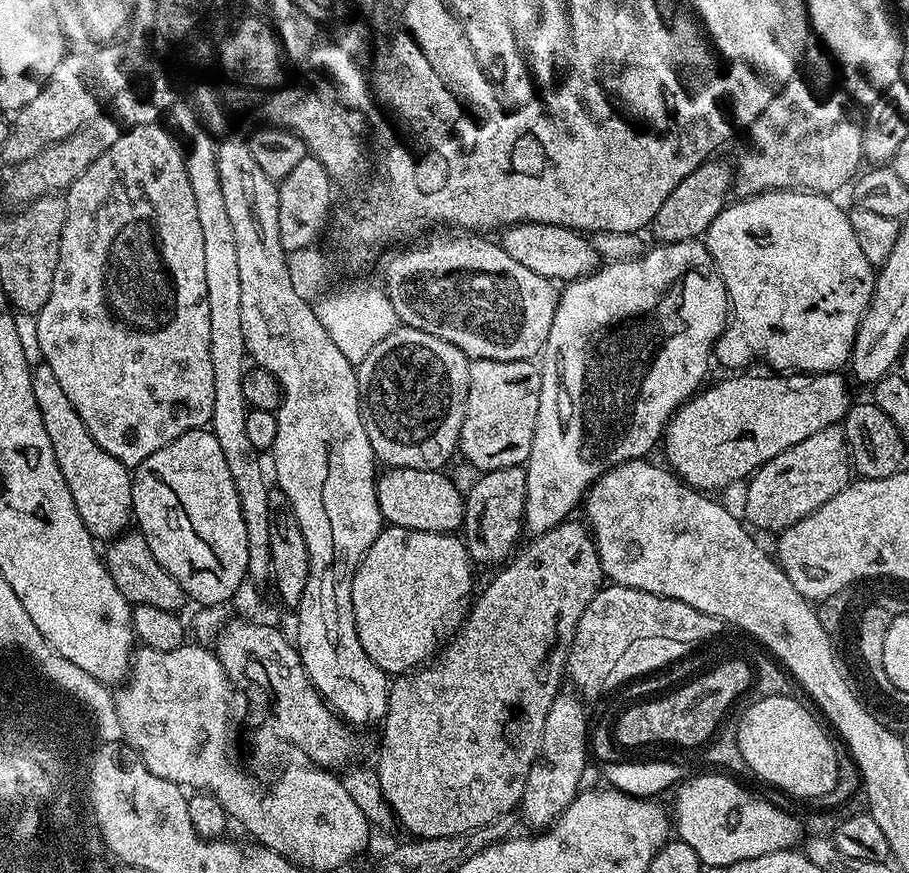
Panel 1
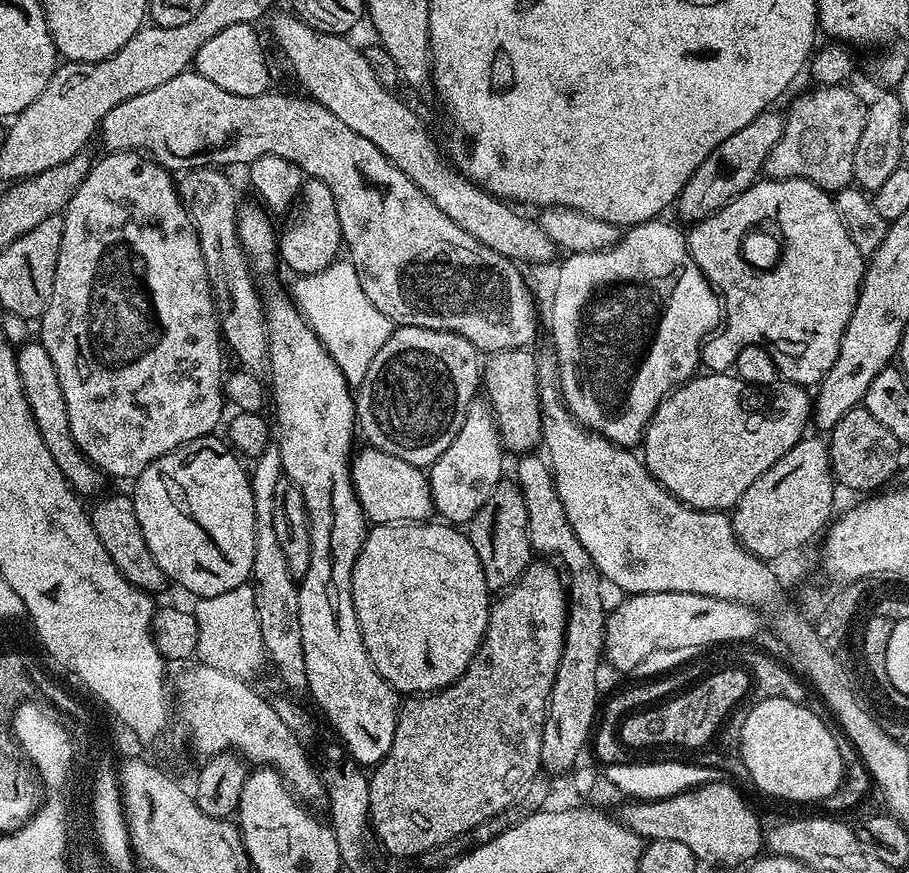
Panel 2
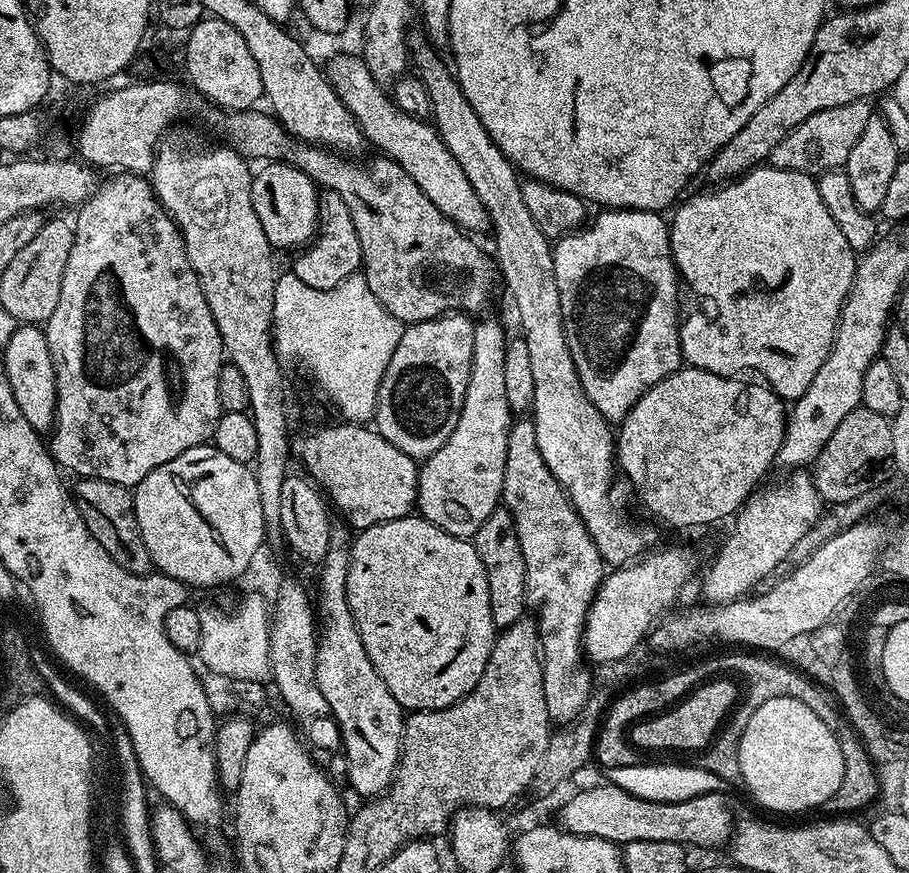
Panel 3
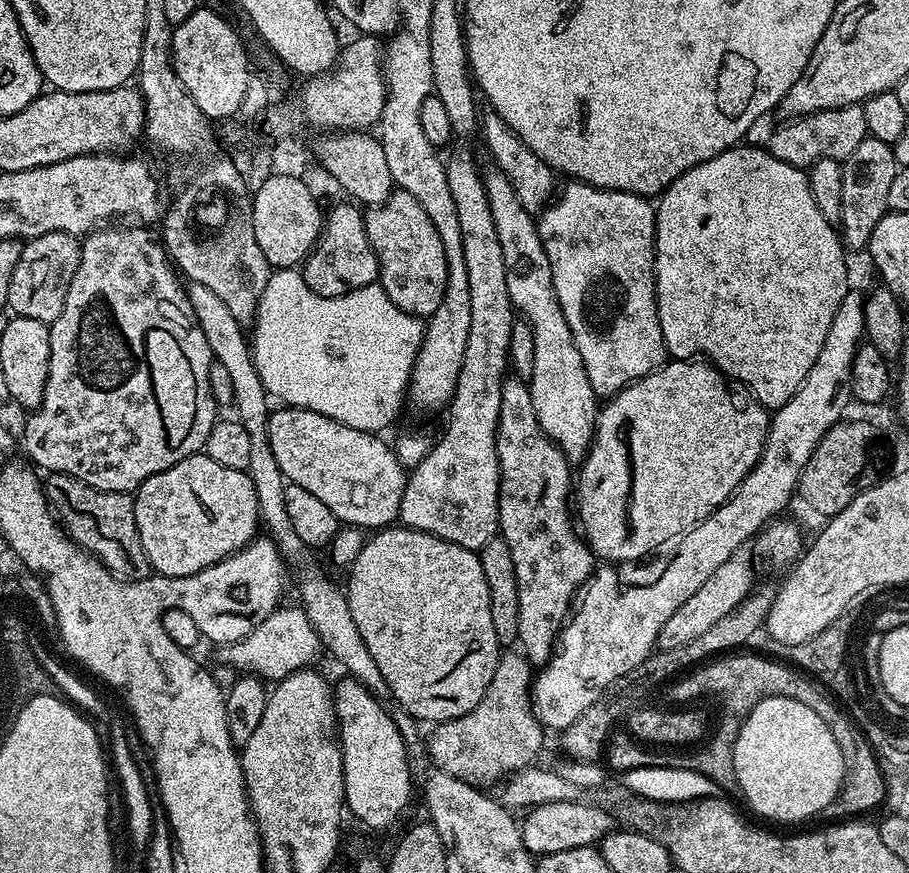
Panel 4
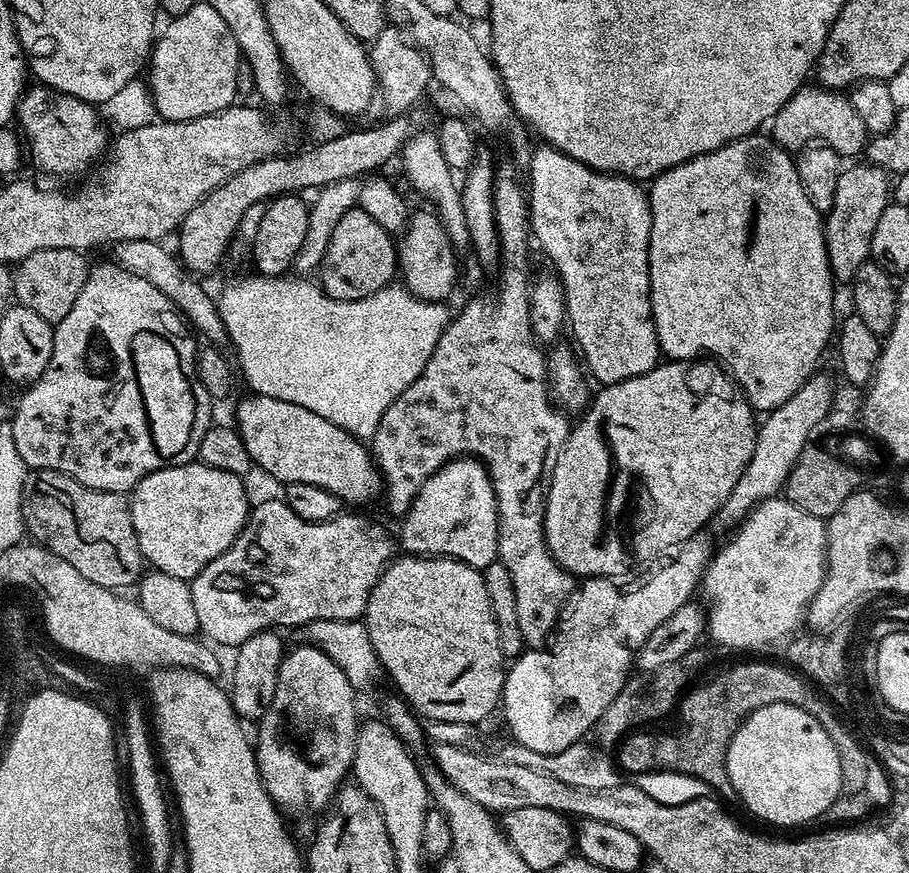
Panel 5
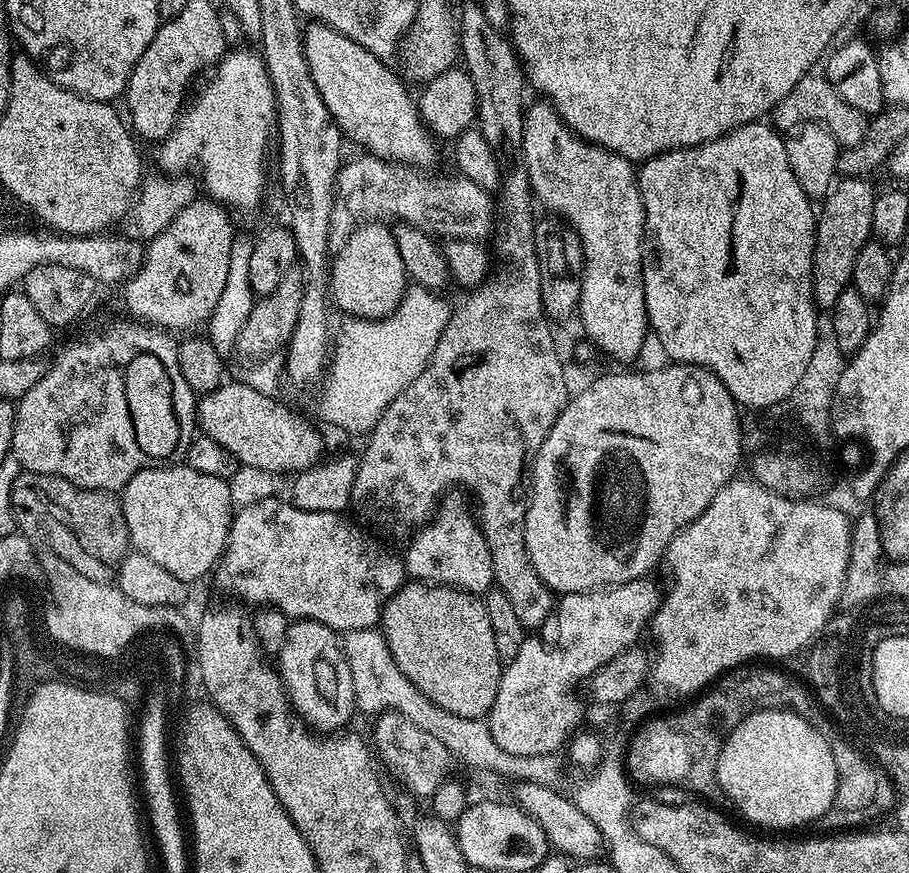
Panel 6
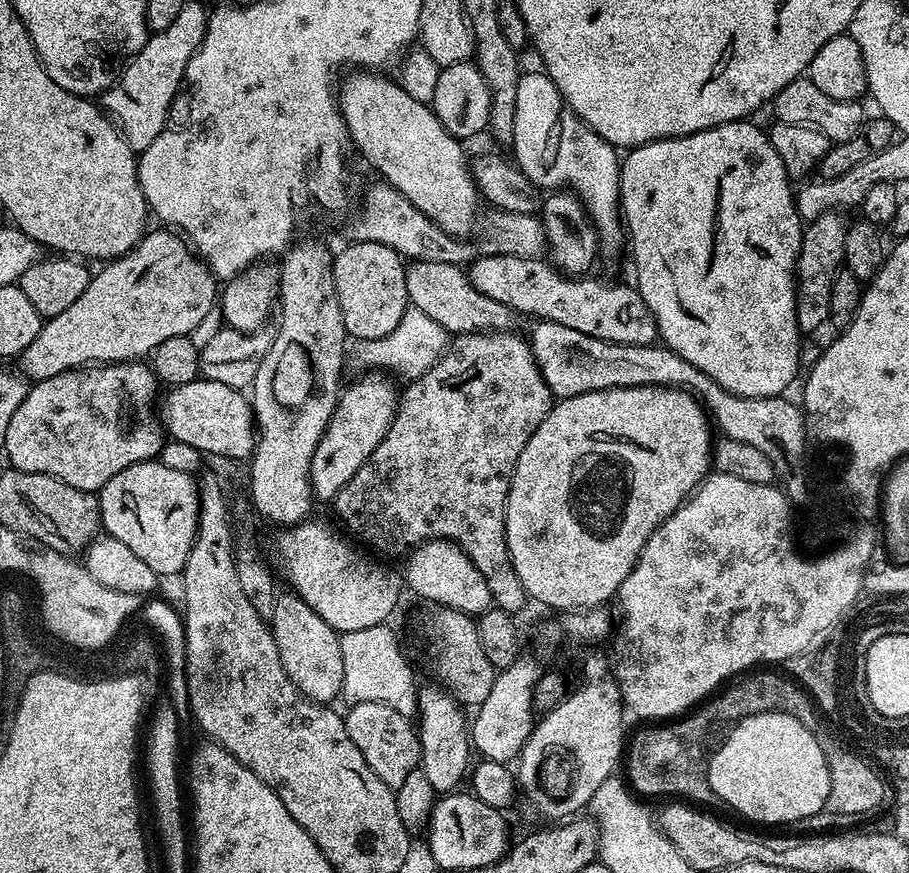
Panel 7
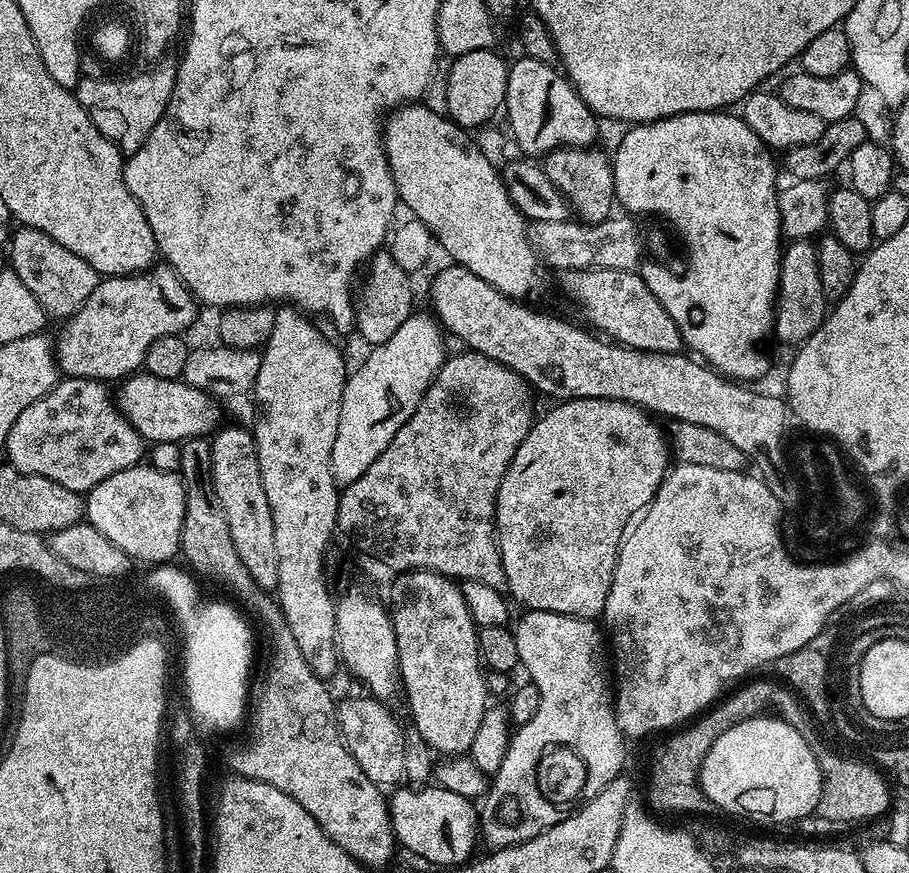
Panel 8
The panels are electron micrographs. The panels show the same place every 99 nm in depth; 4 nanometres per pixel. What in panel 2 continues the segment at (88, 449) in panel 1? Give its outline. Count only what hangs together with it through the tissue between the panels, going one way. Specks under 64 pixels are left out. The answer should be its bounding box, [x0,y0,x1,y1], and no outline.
[16,339,106,497]

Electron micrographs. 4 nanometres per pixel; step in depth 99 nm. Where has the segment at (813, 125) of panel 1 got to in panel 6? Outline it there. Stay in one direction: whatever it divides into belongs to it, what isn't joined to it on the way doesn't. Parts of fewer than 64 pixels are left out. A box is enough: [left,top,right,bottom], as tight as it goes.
[770,74,870,148]

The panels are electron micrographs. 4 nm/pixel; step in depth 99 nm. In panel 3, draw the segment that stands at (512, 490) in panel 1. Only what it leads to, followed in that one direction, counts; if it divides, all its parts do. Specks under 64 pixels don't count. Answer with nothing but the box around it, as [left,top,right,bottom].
[474,506,526,629]

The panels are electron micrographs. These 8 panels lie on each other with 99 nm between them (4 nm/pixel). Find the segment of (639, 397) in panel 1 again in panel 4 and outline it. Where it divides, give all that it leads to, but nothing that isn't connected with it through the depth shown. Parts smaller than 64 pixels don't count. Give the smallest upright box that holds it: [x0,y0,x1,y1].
[538,182,666,398]

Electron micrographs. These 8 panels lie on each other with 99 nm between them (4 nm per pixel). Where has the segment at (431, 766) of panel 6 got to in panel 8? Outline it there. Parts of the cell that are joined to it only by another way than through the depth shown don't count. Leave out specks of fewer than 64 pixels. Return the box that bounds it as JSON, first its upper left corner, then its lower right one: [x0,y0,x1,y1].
[336,695,404,786]

